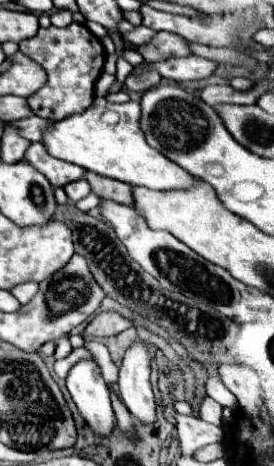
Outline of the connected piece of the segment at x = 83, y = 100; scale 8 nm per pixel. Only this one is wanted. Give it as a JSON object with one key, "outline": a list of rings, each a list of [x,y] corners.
{"outline":[[[73,21],[65,28],[38,29],[34,37],[20,41],[20,51],[36,63],[40,63],[48,73],[48,83],[42,89],[38,89],[32,97],[28,97],[28,105],[36,115],[58,121],[70,117],[72,113],[84,113],[84,109],[92,105],[94,83],[102,73],[106,53],[100,45],[100,39],[94,37],[84,24]]]}

